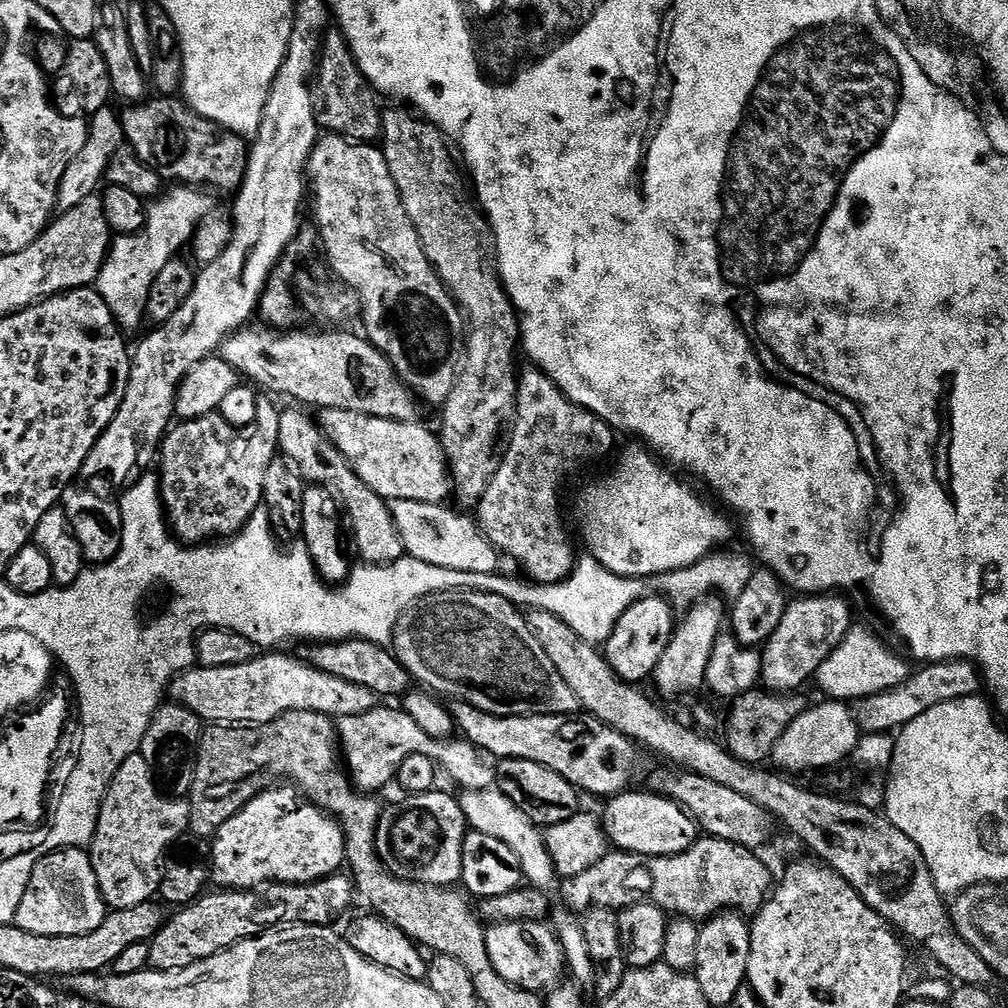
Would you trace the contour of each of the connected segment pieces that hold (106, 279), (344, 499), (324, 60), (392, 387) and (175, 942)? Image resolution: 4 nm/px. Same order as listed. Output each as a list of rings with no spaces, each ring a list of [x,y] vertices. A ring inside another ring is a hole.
[[[172,186],[168,193],[161,200],[153,199],[147,205],[144,217],[144,226],[140,231],[129,236],[117,235],[113,239],[109,249],[108,257],[104,260],[104,265],[96,278],[95,289],[100,293],[106,306],[110,306],[113,318],[125,333],[131,334],[140,328],[140,323],[145,323],[148,311],[148,295],[150,286],[154,286],[154,278],[162,271],[162,266],[166,262],[177,259],[181,255],[180,247],[187,245],[195,234],[196,227],[210,209],[210,202],[203,196],[203,191],[197,190],[192,186]]]
[[[288,406],[280,414],[278,422],[278,452],[285,460],[300,471],[300,476],[312,486],[328,488],[334,493],[337,501],[342,505],[343,511],[352,519],[352,528],[360,536],[372,540],[371,563],[393,564],[395,560],[405,559],[406,553],[402,546],[402,536],[398,534],[398,526],[394,526],[392,509],[389,501],[383,500],[377,492],[370,490],[362,478],[350,466],[350,462],[328,440],[328,435],[315,419],[307,416],[307,411],[296,406]],[[300,411],[300,412],[299,412]]]
[[[329,30],[322,37],[322,55],[319,57],[312,84],[312,105],[317,129],[328,134],[344,136],[357,142],[376,142],[382,136],[382,100],[371,82],[362,74],[348,40],[343,32]]]
[[[245,326],[241,328],[239,332],[233,332],[232,335],[227,337],[224,343],[220,345],[218,353],[219,359],[225,360],[243,379],[245,376],[246,379],[253,380],[258,387],[265,388],[268,392],[277,392],[280,396],[289,396],[289,398],[292,399],[289,401],[295,402],[297,405],[308,406],[304,404],[314,404],[318,410],[326,408],[354,410],[358,414],[370,414],[376,418],[390,418],[398,422],[413,422],[419,417],[416,416],[419,414],[421,408],[421,405],[418,403],[418,397],[403,384],[400,380],[400,375],[394,370],[394,366],[389,360],[385,358],[384,353],[378,351],[363,335],[355,336],[352,332],[300,332],[301,330],[284,330],[278,334],[275,328],[269,328],[267,326],[259,326],[260,328],[252,327],[253,326]]]
[[[348,874],[325,876],[312,884],[269,882],[259,888],[215,890],[181,907],[177,916],[169,915],[158,934],[150,941],[149,965],[157,972],[182,970],[214,954],[233,948],[238,942],[252,940],[265,932],[293,928],[296,924],[332,926],[352,904],[357,895],[355,883]]]

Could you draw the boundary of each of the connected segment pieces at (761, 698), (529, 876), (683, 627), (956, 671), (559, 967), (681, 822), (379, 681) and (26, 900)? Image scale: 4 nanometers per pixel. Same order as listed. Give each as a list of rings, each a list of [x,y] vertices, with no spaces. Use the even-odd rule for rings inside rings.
[[[754,687],[731,701],[728,721],[724,724],[723,743],[734,758],[744,764],[763,765],[771,761],[778,738],[786,734],[790,722],[804,713],[806,701],[800,694],[781,694]],[[765,760],[765,761],[764,761]]]
[[[466,788],[459,793],[458,799],[465,825],[471,831],[491,834],[493,838],[506,842],[506,846],[514,850],[518,862],[522,862],[524,879],[531,887],[548,890],[552,883],[557,883],[556,867],[546,850],[543,831],[499,788]]]
[[[719,595],[704,596],[683,615],[685,616],[684,620],[682,621],[681,619],[677,623],[671,641],[666,650],[664,650],[660,660],[658,660],[652,675],[652,682],[655,682],[662,695],[682,696],[698,689],[701,685],[705,685],[708,662],[714,651],[715,642],[723,631],[724,627],[722,627],[722,624],[724,626],[726,622],[726,604],[724,608],[723,603],[725,604],[725,601]]]
[[[935,661],[921,668],[924,669],[911,673],[904,684],[855,703],[854,711],[861,733],[896,732],[923,712],[927,712],[929,708],[954,699],[974,696],[981,691],[982,677],[979,669],[971,661]]]
[[[544,920],[492,924],[486,931],[486,950],[490,953],[490,962],[494,962],[494,970],[498,970],[507,983],[525,988],[528,992],[543,993],[565,979],[564,947],[555,928]]]
[[[629,790],[611,797],[608,809],[602,812],[602,823],[609,841],[619,851],[643,856],[673,856],[685,852],[698,839],[698,825],[680,805],[667,796]]]
[[[334,640],[331,642],[312,642],[302,653],[305,664],[313,664],[326,674],[334,674],[334,678],[342,678],[342,682],[354,682],[354,686],[366,686],[377,698],[384,696],[403,697],[413,687],[412,675],[402,666],[395,651],[385,645],[375,644],[369,640]]]
[[[62,848],[36,862],[14,923],[22,930],[30,930],[30,934],[77,936],[98,930],[109,911],[100,893],[91,855],[84,848]]]

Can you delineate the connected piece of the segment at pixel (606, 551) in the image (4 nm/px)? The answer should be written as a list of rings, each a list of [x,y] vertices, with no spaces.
[[[632,442],[621,454],[612,476],[604,476],[597,484],[590,485],[576,500],[576,520],[588,547],[587,555],[595,556],[606,570],[619,576],[655,578],[663,572],[694,566],[694,562],[727,545],[724,543],[732,536],[731,522],[715,508],[717,505],[711,499],[703,500],[683,475],[675,474],[680,475],[661,463],[643,443]]]

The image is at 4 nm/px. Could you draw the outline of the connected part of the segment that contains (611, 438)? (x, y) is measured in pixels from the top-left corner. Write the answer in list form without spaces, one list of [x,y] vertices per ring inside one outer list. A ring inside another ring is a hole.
[[[528,366],[528,369],[521,371],[518,376],[520,385],[516,391],[516,418],[510,429],[510,435],[508,438],[508,449],[504,451],[504,457],[502,458],[502,466],[498,466],[498,474],[494,474],[494,478],[490,482],[490,486],[486,486],[486,494],[481,498],[479,504],[474,509],[475,519],[480,525],[480,529],[484,531],[484,537],[490,541],[493,546],[496,547],[497,552],[501,557],[513,560],[514,563],[520,564],[520,568],[525,577],[529,581],[538,584],[557,584],[566,579],[576,566],[578,559],[578,552],[572,549],[572,536],[568,533],[568,528],[564,525],[564,512],[560,509],[560,491],[564,488],[564,479],[567,478],[568,472],[572,472],[576,468],[576,464],[584,464],[587,460],[600,460],[603,456],[608,456],[612,452],[612,447],[616,444],[617,433],[606,421],[600,420],[598,414],[594,414],[590,410],[586,410],[582,406],[578,406],[574,401],[568,399],[568,395],[565,394],[558,387],[554,381],[549,378],[545,372],[541,372],[539,368],[535,366]]]

